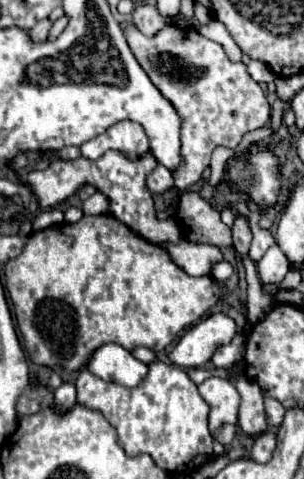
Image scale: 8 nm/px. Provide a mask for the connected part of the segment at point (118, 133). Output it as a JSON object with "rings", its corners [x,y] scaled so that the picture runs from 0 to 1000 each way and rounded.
{"rings":[[[391,253],[352,278],[266,303],[273,328],[299,332],[299,336],[326,332],[359,311],[405,319],[431,336],[451,336],[464,324],[497,319],[490,286],[484,286],[477,269],[444,253]]]}

